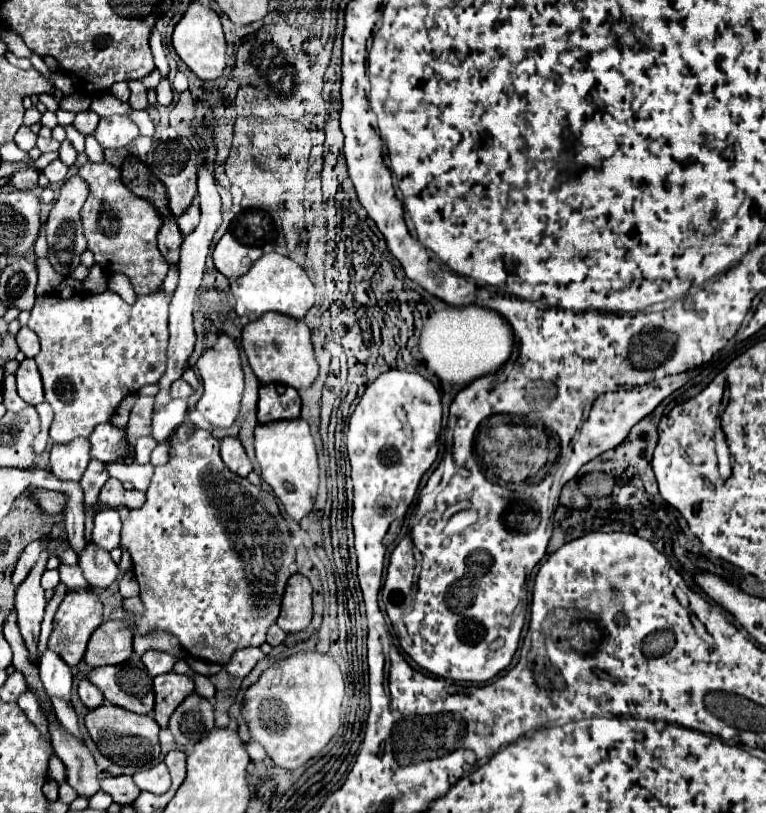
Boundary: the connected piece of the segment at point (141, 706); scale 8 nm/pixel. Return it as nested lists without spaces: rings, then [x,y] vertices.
[[[133,655],[127,663],[115,667],[93,667],[85,677],[105,695],[105,701],[111,705],[133,713],[153,715],[153,677],[147,675],[147,669],[139,657]]]

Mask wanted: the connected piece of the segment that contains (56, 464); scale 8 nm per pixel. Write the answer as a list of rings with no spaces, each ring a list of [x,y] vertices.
[[[83,437],[71,443],[53,445],[51,449],[51,471],[55,477],[65,481],[79,481],[89,463],[89,441]]]

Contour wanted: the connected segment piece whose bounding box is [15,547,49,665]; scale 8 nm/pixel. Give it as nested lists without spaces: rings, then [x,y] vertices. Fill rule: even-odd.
[[[41,547],[41,557],[39,563],[35,563],[35,567],[31,569],[31,573],[27,575],[27,579],[17,587],[15,591],[15,611],[17,611],[17,625],[19,631],[23,635],[25,647],[29,651],[31,663],[37,665],[37,643],[39,643],[39,625],[43,619],[43,611],[45,611],[45,591],[41,589],[39,581],[41,575],[45,571],[45,563],[47,563],[49,555],[45,553],[45,547]]]

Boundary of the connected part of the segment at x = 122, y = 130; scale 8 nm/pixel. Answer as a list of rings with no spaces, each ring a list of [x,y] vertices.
[[[111,115],[103,117],[93,133],[97,143],[101,147],[125,147],[135,137],[139,137],[139,129],[131,119],[125,119],[125,115]]]

